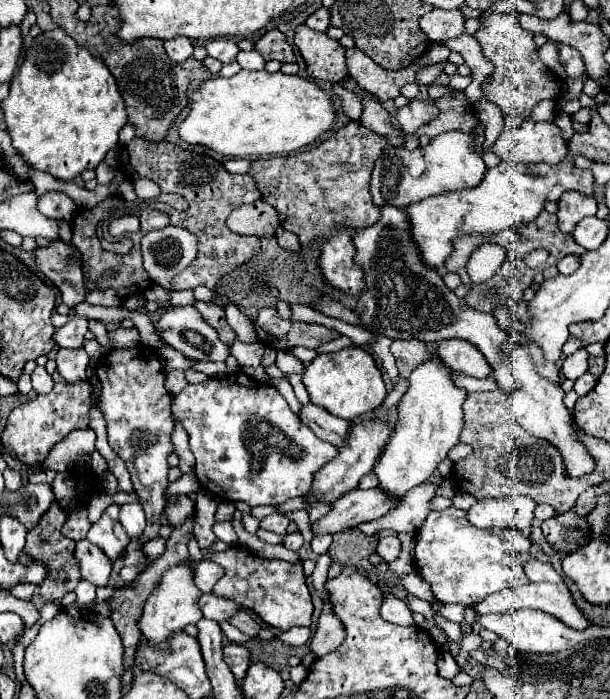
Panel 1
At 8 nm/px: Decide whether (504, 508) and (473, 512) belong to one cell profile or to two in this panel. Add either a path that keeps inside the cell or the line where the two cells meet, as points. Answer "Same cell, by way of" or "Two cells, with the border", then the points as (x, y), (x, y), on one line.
Same cell, by way of (488, 512)

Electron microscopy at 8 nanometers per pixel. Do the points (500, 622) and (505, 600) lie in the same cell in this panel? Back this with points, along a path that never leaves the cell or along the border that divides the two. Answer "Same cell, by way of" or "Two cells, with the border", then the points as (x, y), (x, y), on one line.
Two cells, with the border (502, 613), (522, 611), (522, 609), (544, 611), (544, 613), (556, 617), (556, 619), (565, 623), (568, 627), (580, 631)

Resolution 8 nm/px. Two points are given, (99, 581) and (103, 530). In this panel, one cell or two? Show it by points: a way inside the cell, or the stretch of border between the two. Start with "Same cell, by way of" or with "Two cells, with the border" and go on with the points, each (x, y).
Two cells, with the border (86, 538), (88, 541), (90, 541), (90, 543), (97, 545), (97, 548), (100, 548), (109, 557), (109, 560), (112, 560), (113, 562)

